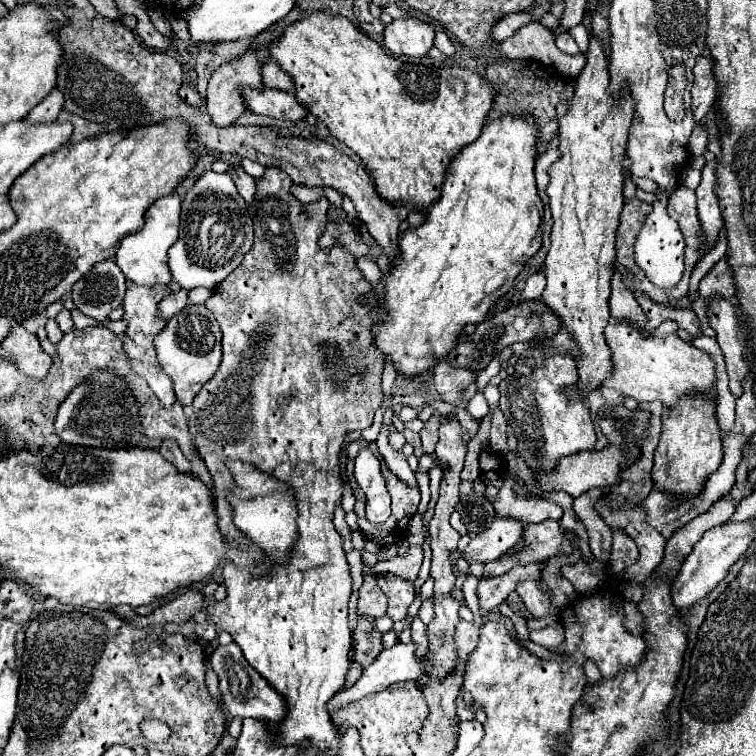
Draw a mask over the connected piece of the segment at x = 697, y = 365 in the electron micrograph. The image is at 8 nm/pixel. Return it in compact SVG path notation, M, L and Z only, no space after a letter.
M614 322L606 326L604 338L612 350L612 374L604 380L604 386L614 388L618 394L638 402L660 400L666 408L674 406L684 394L714 394L714 362L706 352L678 338L678 334L652 338L630 324Z

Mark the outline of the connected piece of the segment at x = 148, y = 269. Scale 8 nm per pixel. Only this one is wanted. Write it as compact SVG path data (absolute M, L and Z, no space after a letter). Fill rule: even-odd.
M170 194L166 198L158 198L144 214L144 228L136 234L130 234L122 240L116 252L116 264L124 272L128 280L140 286L154 286L154 284L168 284L172 280L168 270L168 248L178 240L180 228L180 198L178 194Z

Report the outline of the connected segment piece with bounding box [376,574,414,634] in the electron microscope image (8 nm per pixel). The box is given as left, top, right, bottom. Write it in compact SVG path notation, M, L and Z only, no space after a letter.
M378 574L376 580L388 596L388 616L394 620L394 630L400 634L406 624L408 606L414 600L414 586L394 574Z

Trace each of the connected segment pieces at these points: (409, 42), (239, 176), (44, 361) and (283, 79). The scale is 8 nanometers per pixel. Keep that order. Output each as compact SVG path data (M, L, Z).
M418 18L394 20L384 28L384 44L394 56L426 58L434 46L434 26Z
M240 166L234 170L234 174L232 174L232 178L234 178L234 184L236 184L236 188L238 188L238 192L240 192L240 196L250 204L252 200L254 200L254 192L256 192L256 186L254 186L254 178L252 176L248 176Z
M22 326L10 330L10 334L2 342L2 348L8 350L14 356L18 368L32 378L46 376L52 366L52 358L42 350L38 336L30 334Z
M266 62L262 66L262 80L266 88L278 88L278 90L290 90L294 86L292 78L276 64L276 62Z

